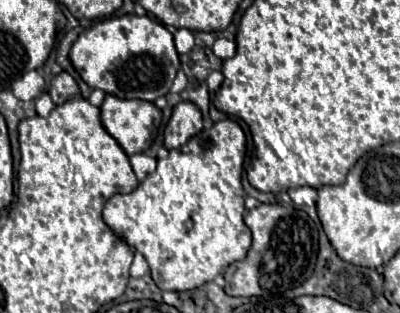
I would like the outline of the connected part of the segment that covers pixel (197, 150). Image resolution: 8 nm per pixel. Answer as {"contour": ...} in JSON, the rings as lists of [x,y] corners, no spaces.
{"contour":[[[219,120],[189,140],[187,148],[169,150],[165,160],[157,160],[157,170],[149,174],[129,194],[115,194],[105,202],[103,220],[111,232],[145,256],[151,276],[161,290],[191,290],[211,282],[229,264],[243,260],[251,248],[251,230],[243,222],[243,172],[245,134],[235,120]]]}

